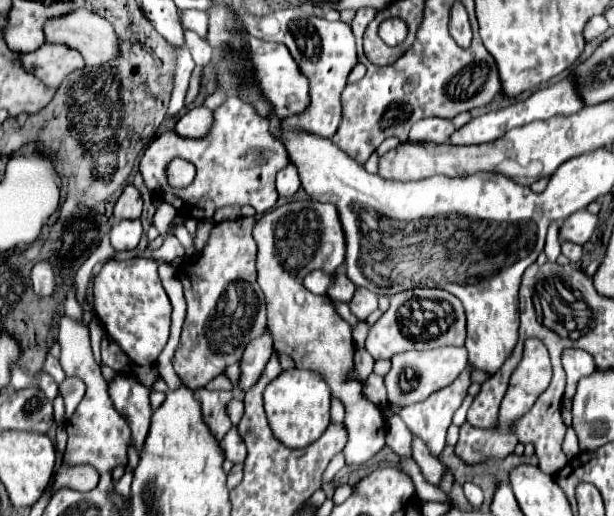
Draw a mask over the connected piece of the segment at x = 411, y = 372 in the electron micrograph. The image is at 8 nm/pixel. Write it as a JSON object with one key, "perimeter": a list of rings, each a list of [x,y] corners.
{"perimeter":[[[442,346],[442,348],[424,350],[424,352],[412,350],[412,352],[396,354],[392,358],[392,370],[384,378],[386,388],[388,388],[388,402],[400,404],[400,406],[410,406],[410,404],[422,402],[432,392],[454,382],[466,366],[468,366],[468,362],[466,362],[466,348],[464,346]]]}

